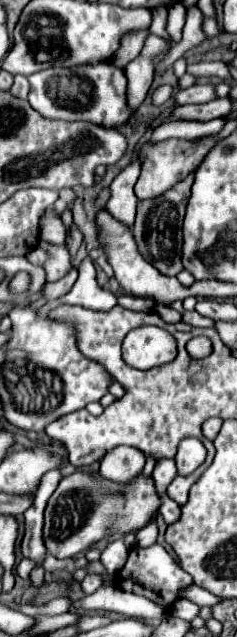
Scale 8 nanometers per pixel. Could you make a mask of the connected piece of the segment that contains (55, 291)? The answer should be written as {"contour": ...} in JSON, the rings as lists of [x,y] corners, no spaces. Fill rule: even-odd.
{"contour":[[[72,268],[62,280],[58,280],[58,282],[46,282],[46,286],[44,286],[44,296],[46,296],[48,300],[54,300],[54,298],[64,296],[66,292],[70,292],[72,282],[76,282],[76,278],[78,278],[78,270]]]}

